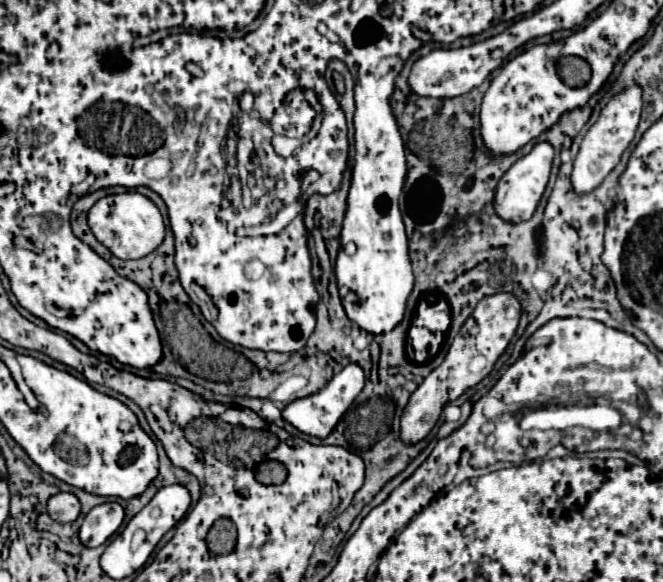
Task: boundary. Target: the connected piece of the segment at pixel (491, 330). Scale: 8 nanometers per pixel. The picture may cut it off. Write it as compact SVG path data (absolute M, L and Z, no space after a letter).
M507 292L487 296L477 304L473 314L467 318L467 322L459 330L459 334L455 336L441 366L437 366L419 384L419 388L411 394L411 398L403 410L401 440L407 446L421 442L431 432L431 428L439 420L439 414L447 402L459 398L467 388L481 382L493 370L493 364L503 354L503 350L507 348L509 340L513 338L513 334L517 330L519 316L521 316L521 304L513 294L507 294Z

